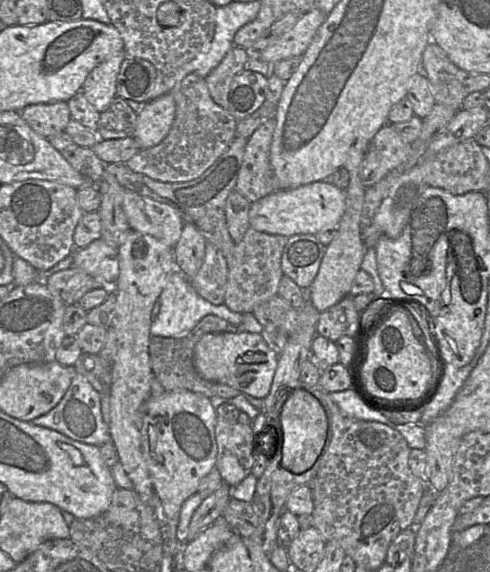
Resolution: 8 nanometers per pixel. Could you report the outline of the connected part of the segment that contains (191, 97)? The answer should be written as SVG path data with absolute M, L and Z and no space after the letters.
M191 73L177 83L169 93L175 101L176 112L168 135L156 146L142 149L125 164L133 172L164 183L182 183L202 175L230 146L236 136L237 120L212 99L204 78Z

